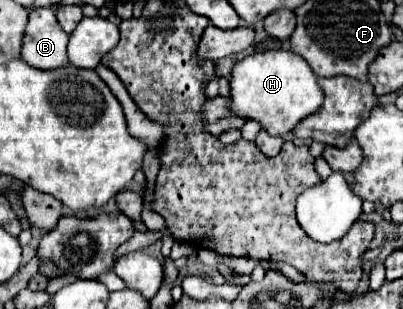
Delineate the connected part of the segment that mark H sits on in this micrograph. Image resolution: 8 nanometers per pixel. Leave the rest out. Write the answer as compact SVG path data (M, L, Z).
M267 50L255 52L237 62L231 74L231 102L233 112L243 118L255 118L261 126L273 134L289 134L303 118L315 114L325 100L323 90L317 84L317 76L309 70L307 62L291 50Z

